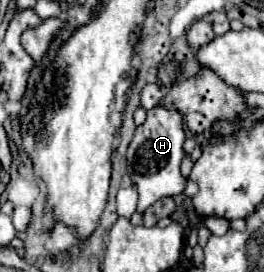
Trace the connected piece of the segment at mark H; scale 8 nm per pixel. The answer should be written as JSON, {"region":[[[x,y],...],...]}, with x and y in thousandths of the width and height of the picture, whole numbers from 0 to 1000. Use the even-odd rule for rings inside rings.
{"region":[[[580,393],[572,408],[557,408],[557,445],[519,467],[481,555],[489,651],[527,702],[527,783],[542,783],[572,746],[610,724],[663,724],[693,710],[708,673],[708,658],[678,636],[678,607],[693,585],[693,518],[693,430],[670,408],[633,408],[625,393]]]}

